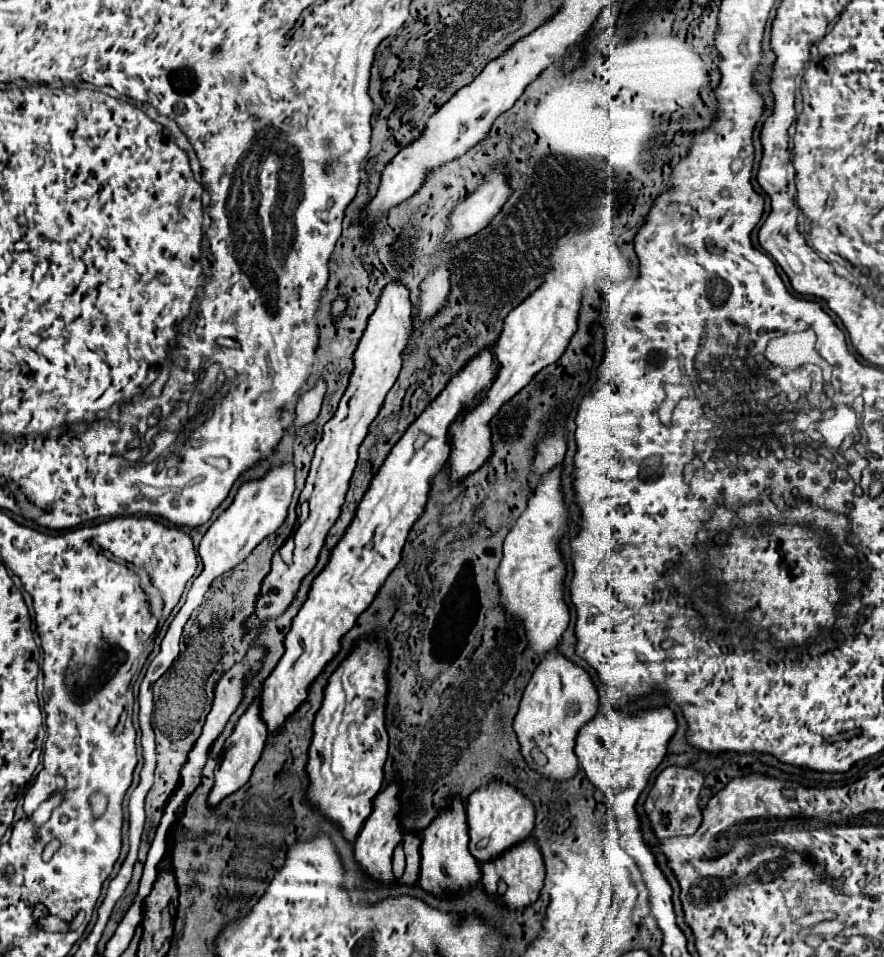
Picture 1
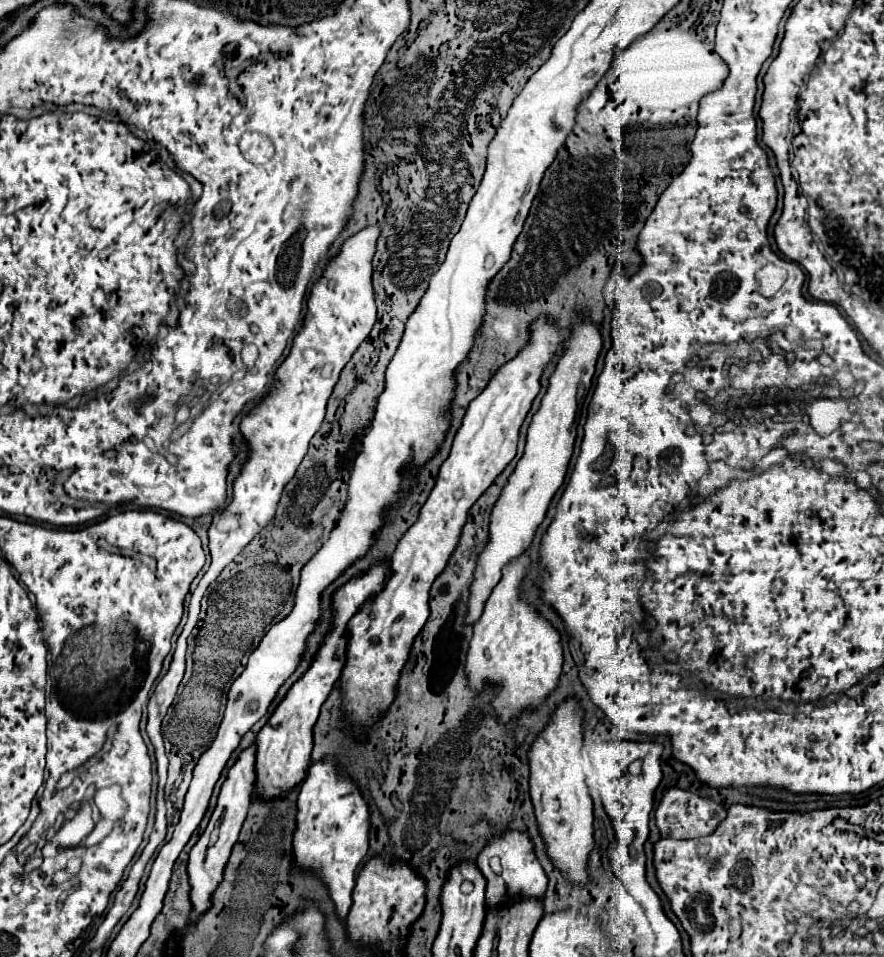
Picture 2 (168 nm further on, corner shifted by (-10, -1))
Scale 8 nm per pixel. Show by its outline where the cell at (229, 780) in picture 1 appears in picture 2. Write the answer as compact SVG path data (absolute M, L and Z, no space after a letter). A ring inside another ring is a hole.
M252 745L240 753L238 761L228 771L228 779L222 785L218 805L210 817L210 823L208 823L206 831L200 835L198 843L190 851L190 859L188 859L190 903L192 903L190 915L200 915L200 911L208 911L208 907L212 905L212 903L208 903L208 899L212 897L212 891L216 891L216 887L222 883L222 875L224 875L228 857L232 853L232 847L238 841L240 827L242 827L246 813L248 813L248 807L252 803L254 781L256 781L256 773L254 773L254 745Z

